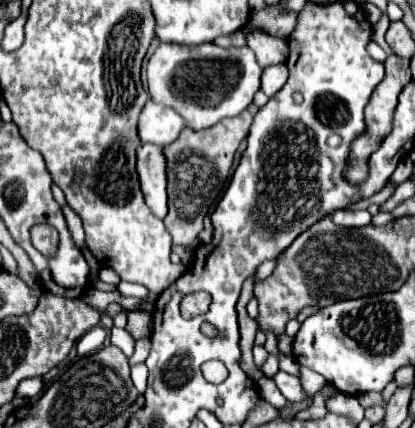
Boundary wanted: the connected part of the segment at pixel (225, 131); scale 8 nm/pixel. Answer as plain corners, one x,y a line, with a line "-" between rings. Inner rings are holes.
251,103
245,113
219,121
209,129
193,131
187,127
177,141
165,147
169,161
169,213
163,223
173,237
173,245
181,245
185,249
197,249
201,245
199,233
203,231
203,219
209,213
209,205
215,203
225,187
225,181
233,167
233,155
241,141
247,137
255,113
257,107

